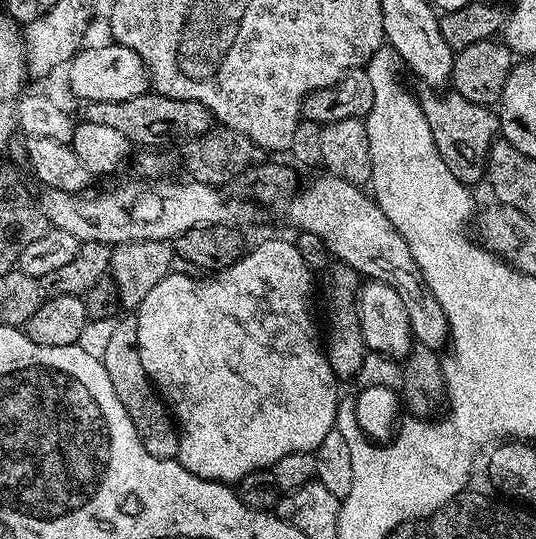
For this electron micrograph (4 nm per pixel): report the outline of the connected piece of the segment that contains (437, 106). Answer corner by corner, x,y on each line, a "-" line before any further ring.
456,93
427,94
431,95
422,94
419,102
427,117
427,125
431,125
431,137
435,141
435,149
439,149
439,157
443,157
447,169
455,173
457,180
473,185
477,178
480,180
484,176
485,158
499,131
496,114
486,104
467,101
467,97

